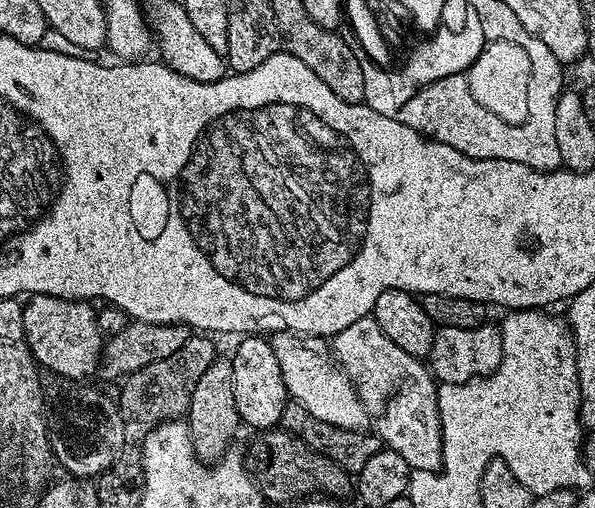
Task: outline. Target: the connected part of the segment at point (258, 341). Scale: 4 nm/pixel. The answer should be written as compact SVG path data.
M247 335L229 357L233 367L233 396L237 398L237 415L244 426L255 431L276 428L283 420L283 412L289 403L281 363L273 351L270 340L263 335Z

